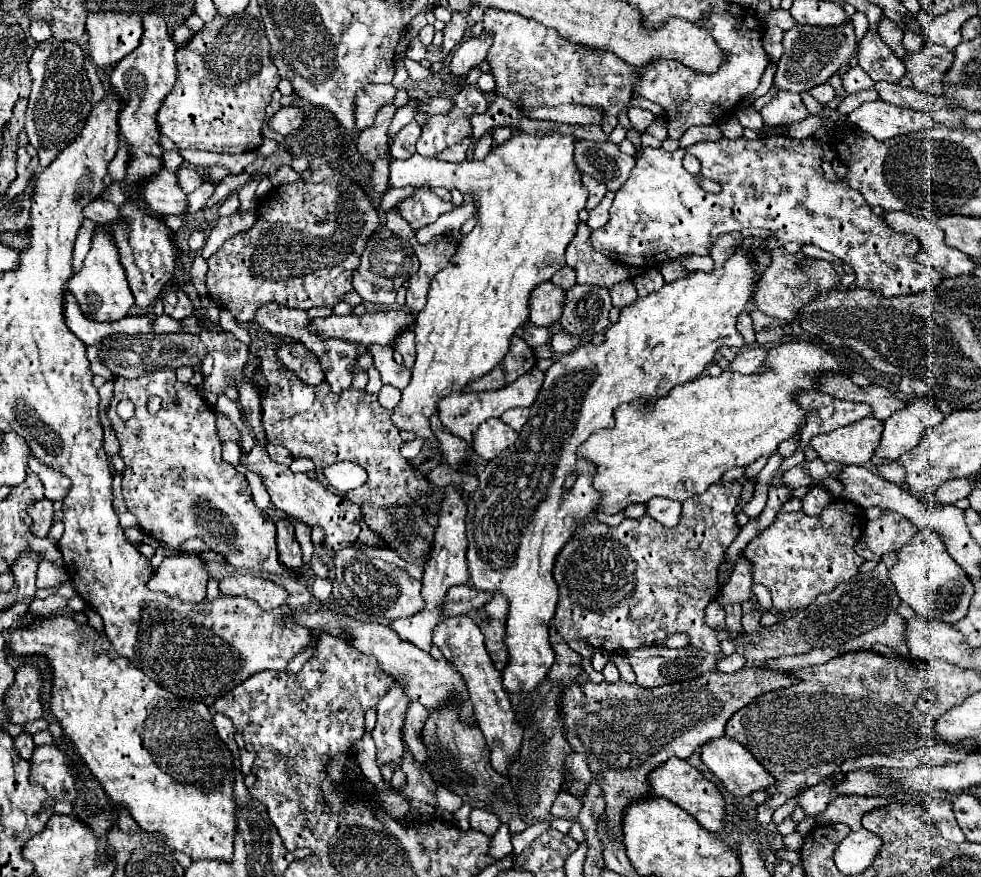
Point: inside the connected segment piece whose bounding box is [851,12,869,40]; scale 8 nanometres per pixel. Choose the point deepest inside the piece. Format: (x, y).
(859, 21)

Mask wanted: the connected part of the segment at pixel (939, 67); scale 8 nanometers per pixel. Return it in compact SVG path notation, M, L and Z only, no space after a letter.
M925 42L921 50L907 50L903 64L907 68L907 78L913 82L913 88L931 96L943 94L941 78L945 70L949 70L953 62L953 50L945 50L943 46L935 46Z

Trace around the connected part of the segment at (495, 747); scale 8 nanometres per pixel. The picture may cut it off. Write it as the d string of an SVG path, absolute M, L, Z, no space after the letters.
M453 616L445 618L437 630L433 630L433 644L443 652L445 660L463 674L463 680L467 684L469 700L475 708L475 718L483 730L483 736L491 748L491 766L499 774L509 774L509 758L513 754L519 754L521 742L523 742L523 726L517 722L517 712L507 696L507 692L501 686L501 672L493 668L493 662L485 650L483 634L479 630L479 624L471 616Z

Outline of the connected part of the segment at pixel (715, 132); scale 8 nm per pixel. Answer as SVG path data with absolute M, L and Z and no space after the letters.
M693 126L681 136L679 144L681 144L681 148L687 148L687 146L697 144L697 142L719 140L719 138L721 138L721 130L717 126Z

